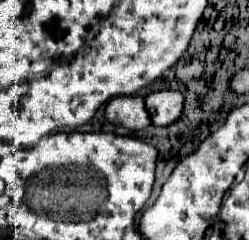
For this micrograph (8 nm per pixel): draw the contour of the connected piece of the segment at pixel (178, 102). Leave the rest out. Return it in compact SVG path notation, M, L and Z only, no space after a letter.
M160 90L152 92L146 98L146 110L156 126L168 126L178 120L184 106L184 94L178 90Z

